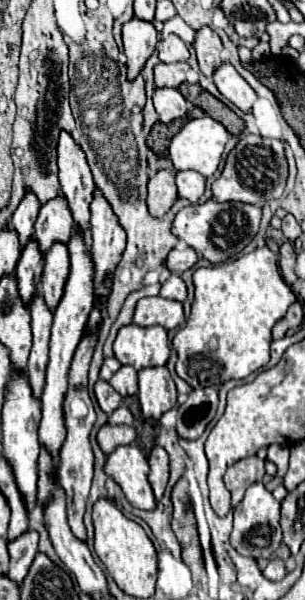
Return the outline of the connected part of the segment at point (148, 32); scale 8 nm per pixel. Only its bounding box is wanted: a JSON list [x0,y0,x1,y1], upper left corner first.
[122,17,160,81]

